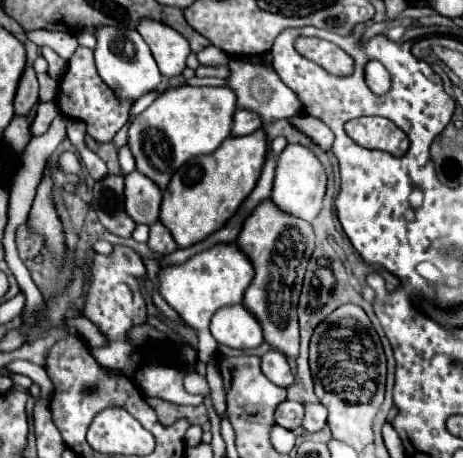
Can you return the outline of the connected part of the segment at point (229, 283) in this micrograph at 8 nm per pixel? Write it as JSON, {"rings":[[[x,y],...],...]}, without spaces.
{"rings":[[[218,243],[180,265],[164,265],[158,271],[158,293],[190,327],[198,331],[198,339],[200,339],[198,351],[202,353],[202,357],[198,357],[200,361],[208,363],[214,359],[212,353],[216,353],[216,343],[210,337],[208,321],[218,309],[242,303],[244,291],[250,285],[252,277],[254,277],[252,263],[236,247],[236,243]]]}

